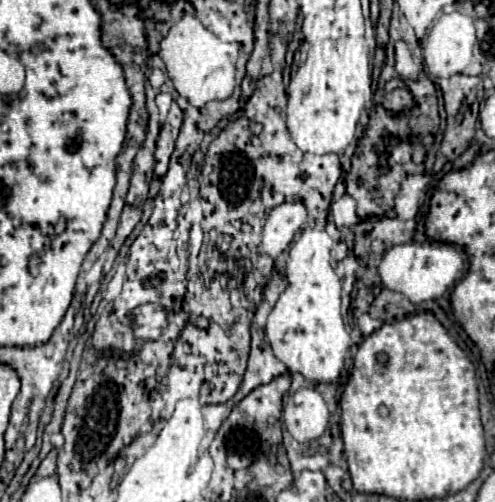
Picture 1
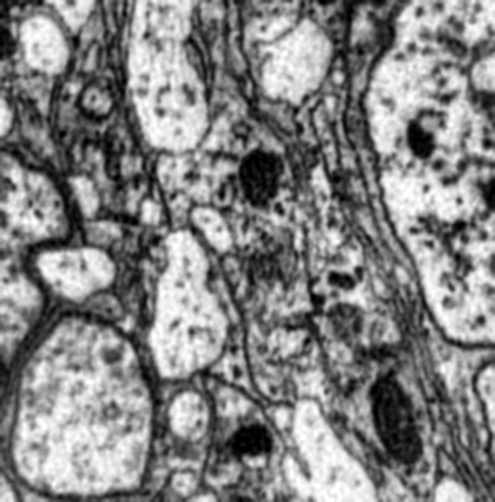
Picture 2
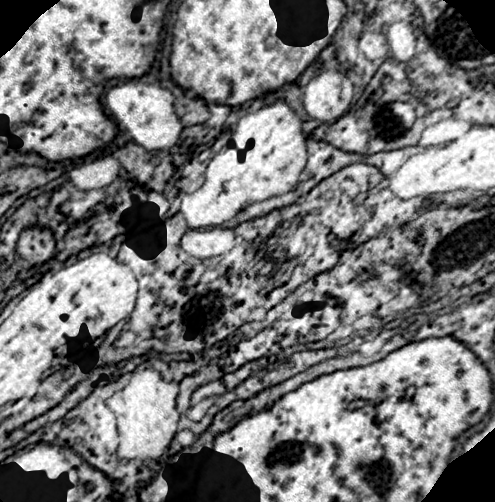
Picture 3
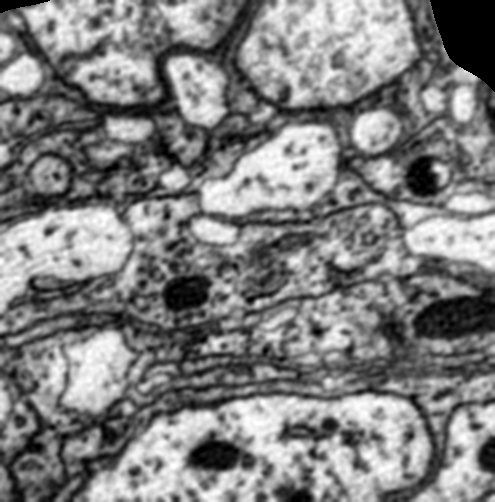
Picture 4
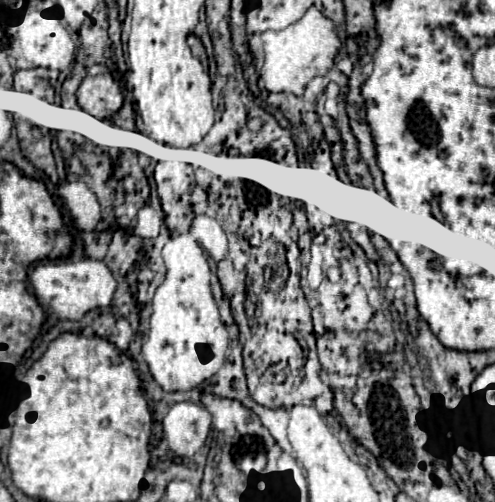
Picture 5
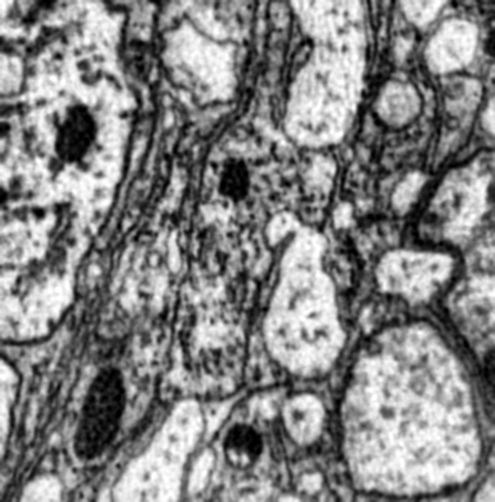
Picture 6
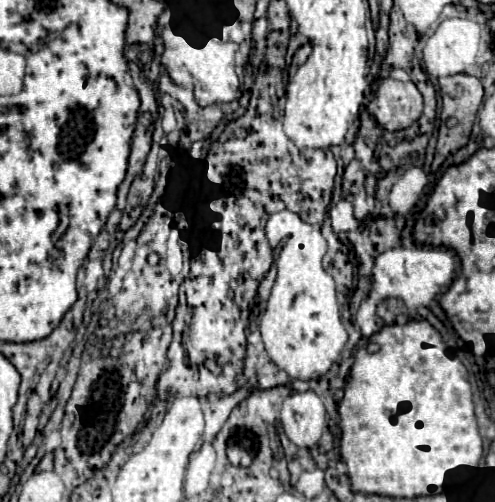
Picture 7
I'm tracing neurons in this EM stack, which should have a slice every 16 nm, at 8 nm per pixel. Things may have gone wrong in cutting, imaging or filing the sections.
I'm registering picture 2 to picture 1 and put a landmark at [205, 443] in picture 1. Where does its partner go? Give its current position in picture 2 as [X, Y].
[289, 443]

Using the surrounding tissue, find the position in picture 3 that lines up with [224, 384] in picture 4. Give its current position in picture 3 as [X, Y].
[269, 384]

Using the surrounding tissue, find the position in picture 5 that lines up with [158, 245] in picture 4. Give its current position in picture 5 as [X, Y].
[202, 177]

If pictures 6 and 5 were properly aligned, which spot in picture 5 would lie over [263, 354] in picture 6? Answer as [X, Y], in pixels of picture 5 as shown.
[226, 366]

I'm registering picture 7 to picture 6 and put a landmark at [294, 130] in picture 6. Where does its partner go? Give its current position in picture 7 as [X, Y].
[294, 130]

